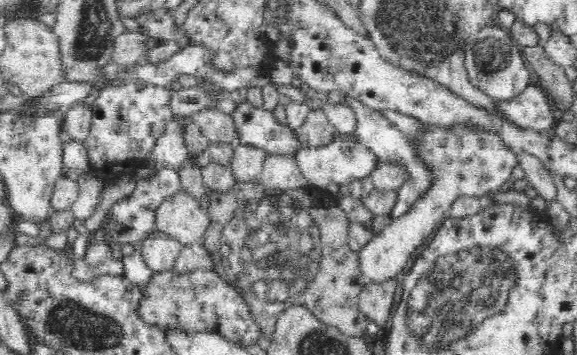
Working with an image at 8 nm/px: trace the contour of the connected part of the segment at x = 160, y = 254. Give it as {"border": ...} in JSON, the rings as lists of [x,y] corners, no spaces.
{"border":[[[157,230],[143,242],[142,246],[145,262],[154,273],[171,271],[181,255],[182,248],[179,242]]]}

